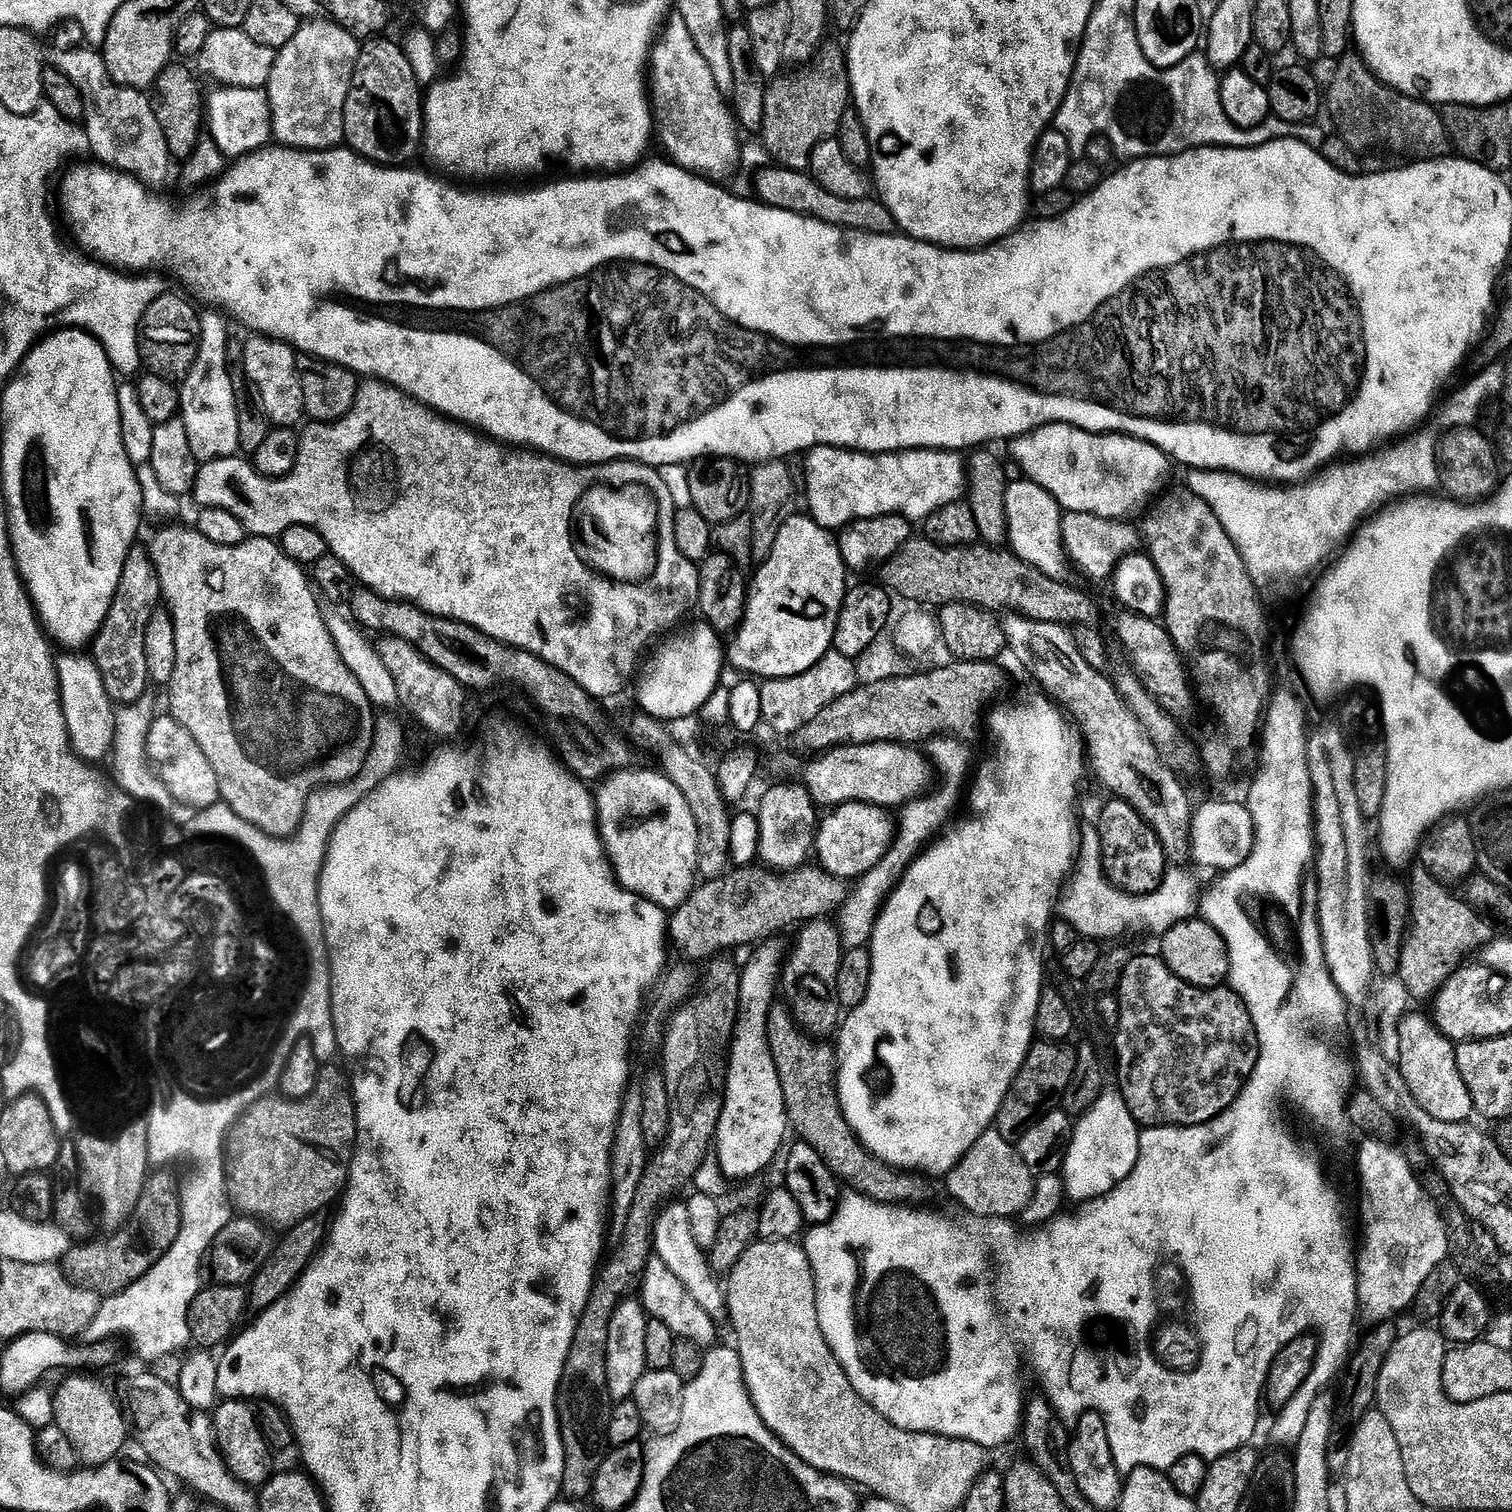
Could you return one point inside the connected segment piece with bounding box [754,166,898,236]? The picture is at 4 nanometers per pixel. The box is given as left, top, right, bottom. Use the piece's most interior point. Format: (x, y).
(783, 188)

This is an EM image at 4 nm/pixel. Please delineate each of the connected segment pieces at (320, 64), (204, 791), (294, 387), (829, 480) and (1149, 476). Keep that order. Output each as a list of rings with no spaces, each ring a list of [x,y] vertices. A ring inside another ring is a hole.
[[[314,24],[301,25],[296,36],[279,50],[266,91],[271,106],[273,139],[281,147],[322,151],[341,145],[345,125],[332,124],[328,118],[343,116],[344,109],[340,107],[341,101],[337,97],[332,95],[320,100],[320,92],[313,92],[313,89],[317,89],[317,86],[341,86],[346,90],[351,88],[358,56],[342,58],[334,50],[338,50],[336,46],[340,46],[344,40],[340,40],[340,36],[334,38],[326,28],[320,30],[310,25]],[[322,68],[332,68],[333,71]]]
[[[171,714],[163,715],[157,715],[149,728],[147,759],[152,762],[151,767],[156,776],[168,788],[177,805],[187,806],[189,809],[208,808],[220,800],[218,774],[214,774],[214,766],[210,766],[206,754],[202,754],[202,746],[194,742],[190,730],[186,730],[186,726],[178,723]]]
[[[252,334],[249,335],[249,340],[244,344],[244,376],[248,379],[248,384],[252,387],[252,396],[256,399],[256,404],[258,407],[264,411],[264,416],[269,420],[270,425],[275,426],[277,429],[279,428],[289,428],[291,429],[293,426],[296,426],[300,419],[305,419],[306,413],[304,411],[304,399],[302,398],[302,382],[300,381],[301,369],[298,367],[298,360],[296,364],[296,356],[298,357],[297,349],[293,348],[291,344],[278,340],[270,336],[266,336],[263,334]]]
[[[813,448],[803,457],[804,488],[808,491],[807,511],[813,520],[829,530],[842,530],[856,520],[869,520],[875,516],[907,516],[913,522],[923,522],[930,513],[965,495],[966,464],[956,456],[959,455],[955,451],[939,448],[917,448],[879,454],[854,452],[847,448]]]
[[[1057,422],[1045,424],[1043,428],[1035,428],[1033,432],[1015,437],[1010,447],[1013,458],[1020,463],[1020,468],[1024,471],[1021,473],[1045,488],[1059,502],[1061,509],[1094,514],[1107,520],[1120,522],[1128,518],[1131,512],[1143,513],[1165,491],[1164,483],[1168,480],[1169,456],[1156,445],[1137,440],[1134,436],[1083,432],[1081,428]]]

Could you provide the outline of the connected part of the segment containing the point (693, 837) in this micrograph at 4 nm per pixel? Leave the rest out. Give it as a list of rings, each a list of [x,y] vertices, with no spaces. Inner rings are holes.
[[[659,770],[632,771],[613,771],[599,781],[600,789],[595,789],[600,838],[621,888],[672,910],[698,884],[698,826],[690,802],[682,798],[682,790],[668,776]]]

